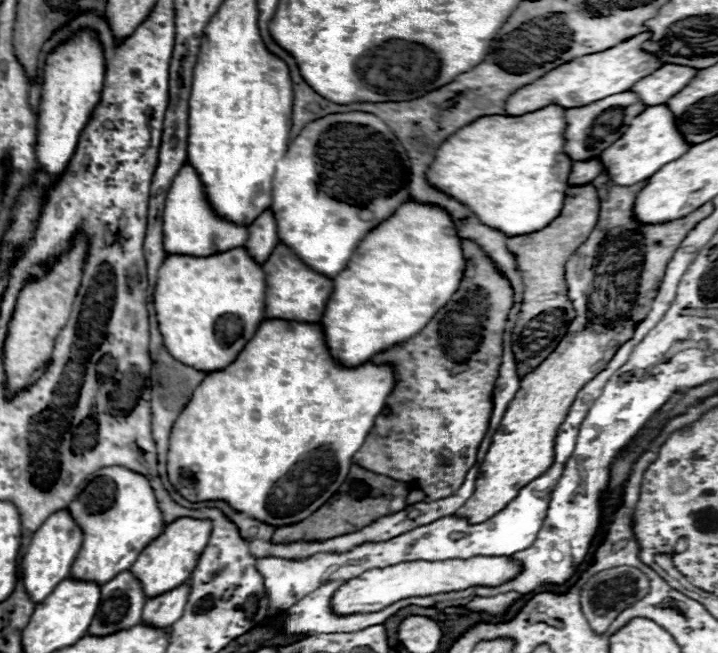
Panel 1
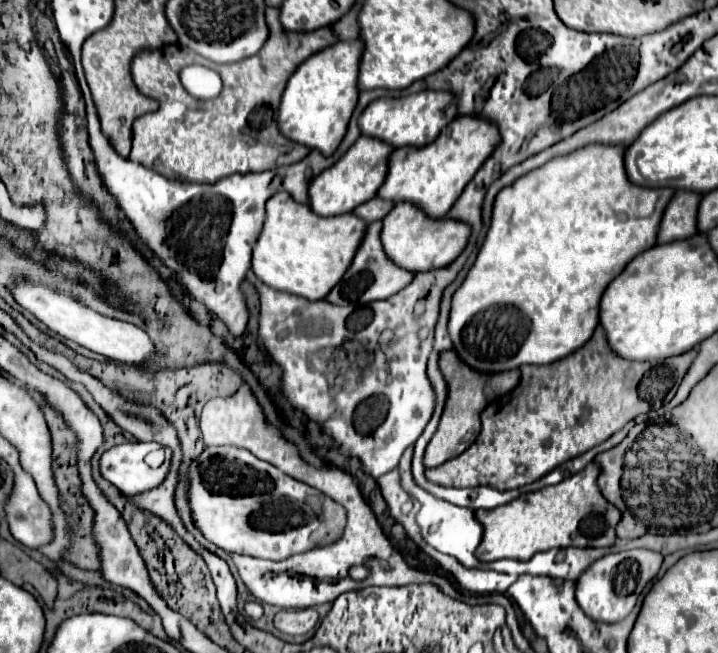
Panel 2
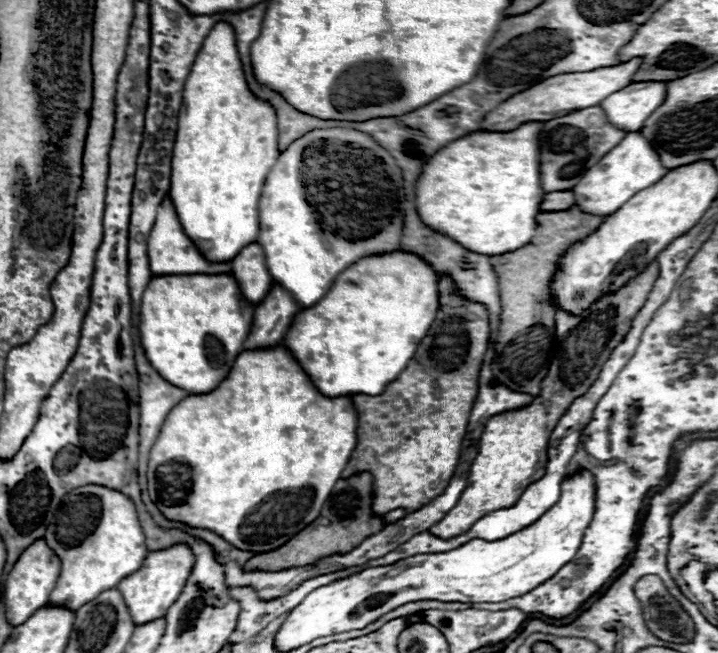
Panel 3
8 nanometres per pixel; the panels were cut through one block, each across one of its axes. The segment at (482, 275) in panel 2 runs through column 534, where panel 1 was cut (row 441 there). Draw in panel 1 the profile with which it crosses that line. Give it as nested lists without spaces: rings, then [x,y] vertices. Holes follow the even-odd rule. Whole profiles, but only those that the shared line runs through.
[[[264,320],[264,324],[260,324],[260,332],[256,332],[256,336],[244,346],[244,352],[240,352],[240,356],[228,368],[208,374],[202,380],[202,384],[194,390],[192,400],[186,404],[184,412],[180,412],[180,416],[176,418],[176,424],[172,428],[172,440],[168,446],[170,448],[168,460],[166,460],[168,482],[170,482],[172,490],[178,492],[188,502],[222,500],[222,502],[228,502],[236,512],[240,512],[248,518],[256,518],[256,520],[270,524],[270,526],[276,526],[276,528],[290,526],[290,524],[296,524],[300,520],[306,520],[324,502],[328,502],[328,498],[346,480],[348,470],[352,466],[352,456],[364,444],[370,428],[374,426],[376,416],[386,406],[386,396],[392,392],[392,388],[394,388],[394,376],[392,376],[390,366],[376,366],[372,362],[358,366],[358,368],[338,366],[332,360],[326,344],[324,344],[320,324],[296,324],[296,322],[286,322],[286,320]]]

